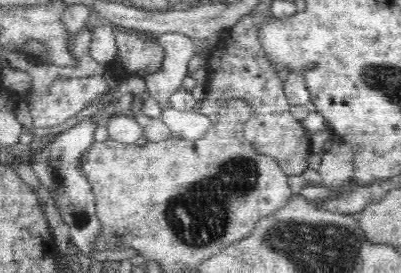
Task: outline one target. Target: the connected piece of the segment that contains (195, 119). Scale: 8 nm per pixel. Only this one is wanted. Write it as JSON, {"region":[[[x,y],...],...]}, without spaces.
{"region":[[[171,106],[162,110],[160,119],[168,126],[172,137],[185,140],[199,140],[207,136],[212,126],[206,115],[193,110],[181,112]]]}

